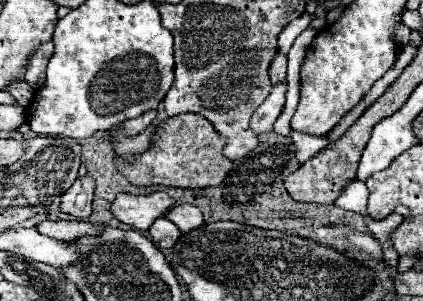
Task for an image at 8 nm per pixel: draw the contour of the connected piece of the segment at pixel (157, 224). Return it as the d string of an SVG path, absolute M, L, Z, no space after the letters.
M159 218L153 222L153 226L149 228L151 236L153 236L153 242L165 250L165 248L173 248L175 246L175 240L179 240L181 232L179 228L175 228L175 224L167 218Z

